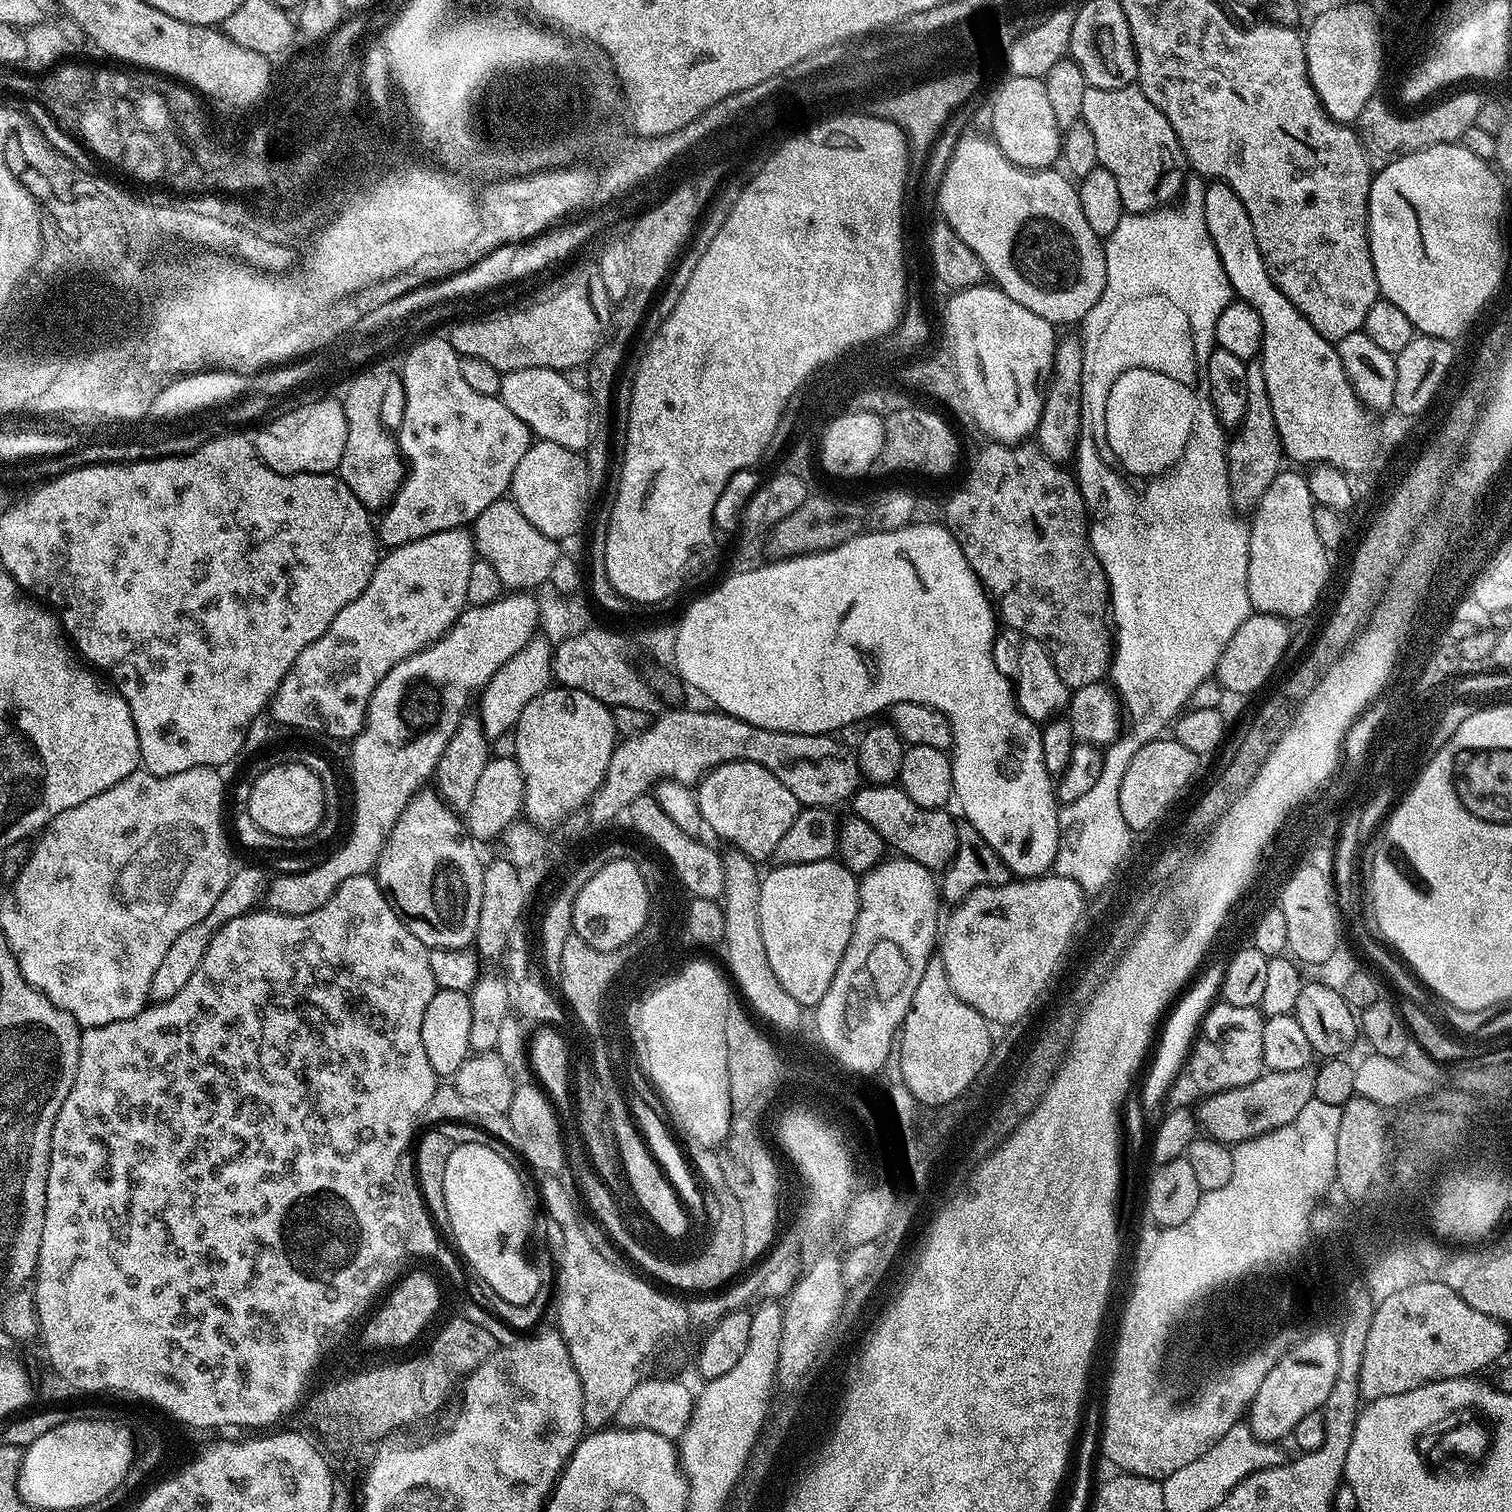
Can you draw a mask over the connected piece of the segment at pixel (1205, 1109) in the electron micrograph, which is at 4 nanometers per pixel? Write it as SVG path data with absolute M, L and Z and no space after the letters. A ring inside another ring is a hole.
M1309 1066L1285 1072L1265 1071L1246 1086L1231 1088L1225 1092L1211 1093L1198 1108L1198 1124L1209 1137L1221 1144L1235 1146L1244 1140L1266 1135L1276 1128L1284 1127L1298 1117L1305 1102L1313 1097L1316 1068Z

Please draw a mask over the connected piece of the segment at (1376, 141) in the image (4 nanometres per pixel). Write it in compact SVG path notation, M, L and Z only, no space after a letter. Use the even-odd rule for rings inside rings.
M1460 92L1449 100L1433 106L1421 116L1395 116L1380 98L1373 98L1362 106L1362 114L1354 121L1354 131L1360 137L1369 161L1387 162L1397 160L1411 152L1429 148L1435 144L1455 144L1463 141L1468 128L1473 127L1478 118L1482 97L1476 92Z

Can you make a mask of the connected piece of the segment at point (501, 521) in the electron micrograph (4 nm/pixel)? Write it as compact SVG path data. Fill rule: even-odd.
M510 498L495 500L482 510L474 522L474 539L479 559L498 570L498 578L508 590L536 590L547 585L550 570L554 570L554 562L562 555L561 545L530 526L526 514Z

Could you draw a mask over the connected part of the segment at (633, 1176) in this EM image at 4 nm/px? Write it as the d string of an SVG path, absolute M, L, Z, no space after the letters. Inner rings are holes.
M616 1094L608 1101L610 1122L614 1126L614 1138L618 1146L618 1154L622 1158L622 1166L626 1178L630 1182L630 1190L638 1202L640 1209L652 1220L653 1229L670 1239L676 1240L688 1232L688 1212L680 1205L681 1197L672 1188L672 1183L667 1180L667 1174L660 1167L659 1162L652 1156L651 1149L633 1123L628 1112L628 1101L623 1095Z

